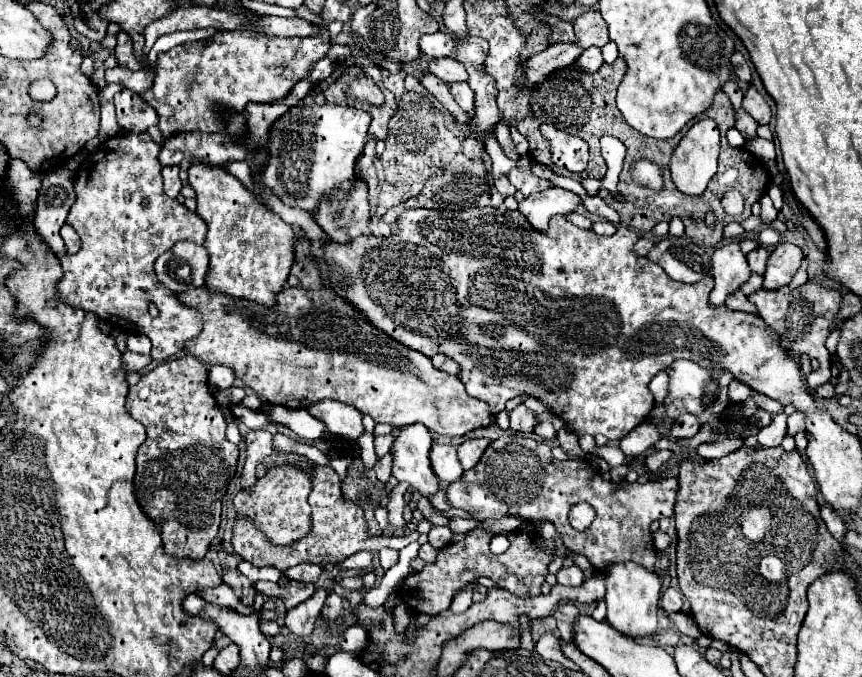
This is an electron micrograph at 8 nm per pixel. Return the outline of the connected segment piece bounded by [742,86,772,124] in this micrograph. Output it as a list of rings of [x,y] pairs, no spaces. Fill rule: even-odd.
[[[748,88],[748,92],[744,94],[744,100],[742,100],[742,108],[758,122],[758,124],[768,124],[770,122],[770,106],[766,104],[766,100],[758,94],[756,88]]]

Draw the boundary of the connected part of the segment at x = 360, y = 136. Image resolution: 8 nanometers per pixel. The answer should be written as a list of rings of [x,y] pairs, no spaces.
[[[294,106],[290,108],[284,118],[278,118],[270,130],[270,140],[268,140],[268,150],[270,158],[268,164],[260,172],[260,182],[272,190],[274,196],[278,196],[284,204],[302,208],[306,212],[312,212],[318,206],[318,200],[324,192],[330,192],[336,188],[336,184],[346,182],[354,178],[354,164],[356,158],[360,156],[364,144],[366,144],[366,134],[370,126],[370,114],[348,108],[348,106]]]

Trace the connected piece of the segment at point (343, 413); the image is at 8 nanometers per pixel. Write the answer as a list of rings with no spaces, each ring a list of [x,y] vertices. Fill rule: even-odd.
[[[324,400],[324,402],[316,402],[314,406],[310,406],[308,412],[314,418],[322,420],[332,434],[344,440],[356,440],[364,432],[362,414],[350,404],[336,402],[336,400]]]

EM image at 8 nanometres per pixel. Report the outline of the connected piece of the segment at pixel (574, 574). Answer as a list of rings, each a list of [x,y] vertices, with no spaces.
[[[570,566],[570,568],[562,568],[558,574],[556,574],[558,582],[564,584],[564,586],[580,586],[584,582],[584,574],[578,566]]]

